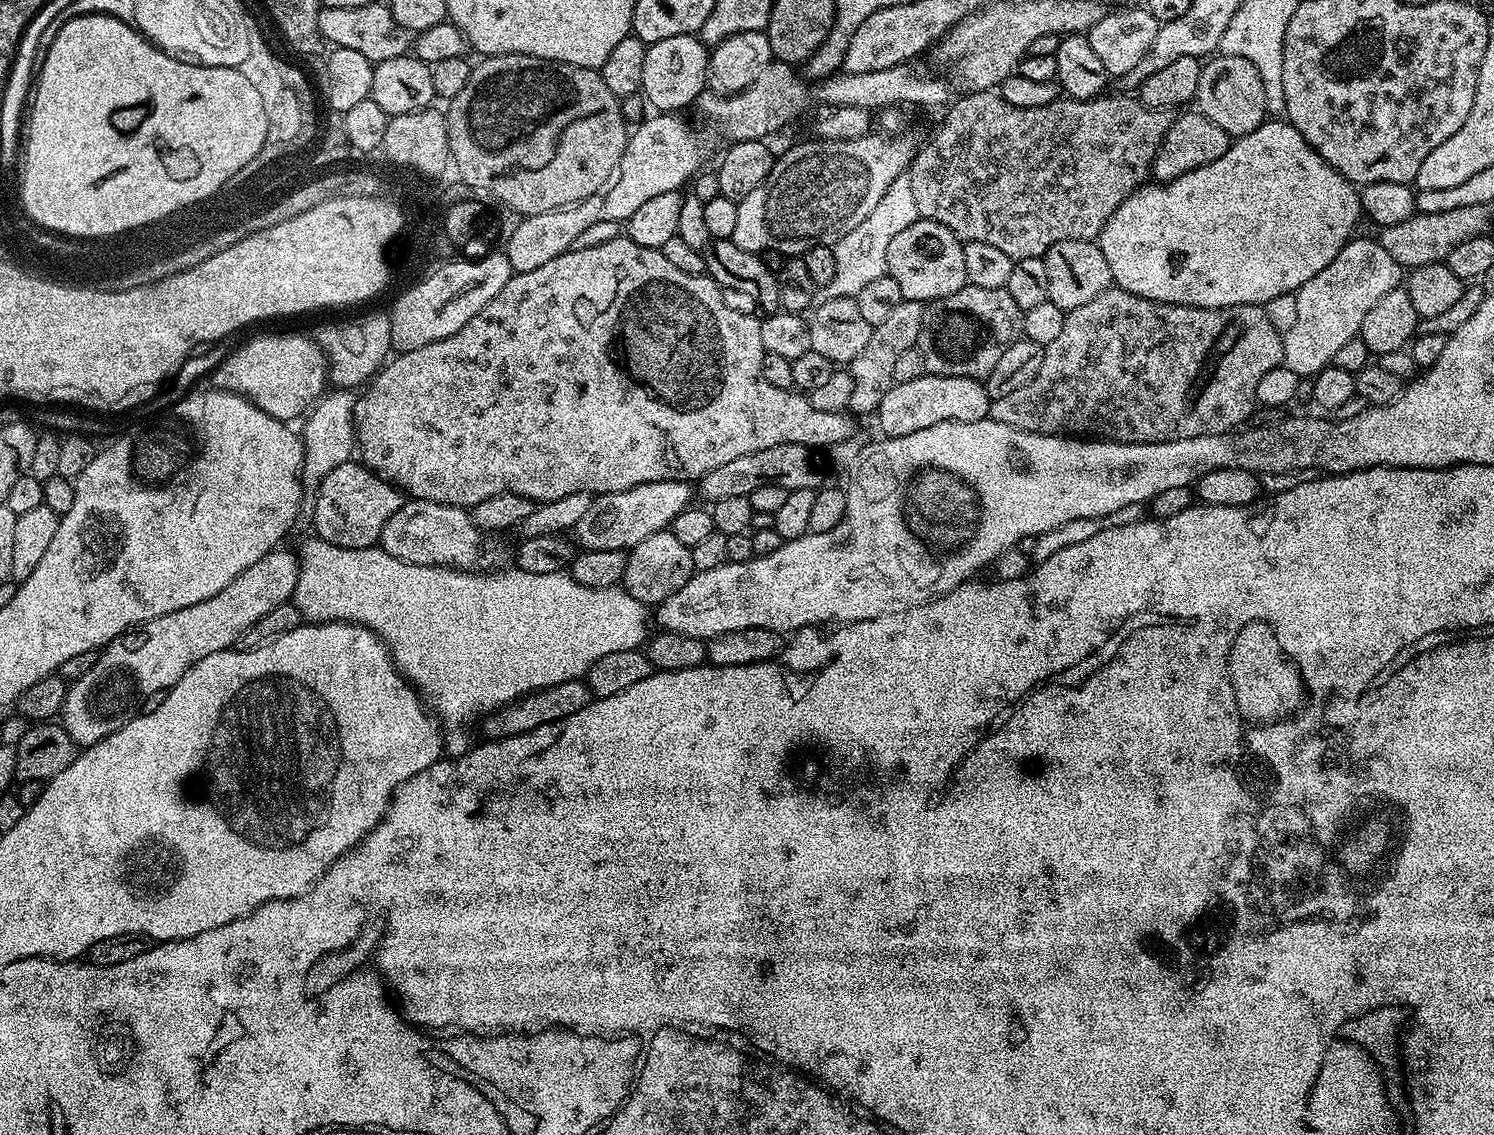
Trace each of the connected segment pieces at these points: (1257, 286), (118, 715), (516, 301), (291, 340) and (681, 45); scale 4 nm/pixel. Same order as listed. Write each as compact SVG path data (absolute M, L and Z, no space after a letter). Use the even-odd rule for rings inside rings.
M1265 119L1264 123L1245 136L1233 139L1232 145L1222 154L1222 158L1214 158L1206 166L1198 166L1198 170L1190 170L1190 174L1182 174L1182 178L1174 178L1167 182L1148 182L1136 189L1114 210L1110 222L1100 231L1098 243L1106 262L1112 271L1113 285L1130 294L1138 294L1142 298L1150 298L1154 302L1167 304L1185 304L1195 308L1225 308L1239 304L1263 305L1270 302L1270 298L1278 298L1278 294L1297 292L1314 274L1322 274L1334 258L1338 258L1340 251L1348 241L1353 239L1356 223L1362 220L1360 206L1360 192L1357 185L1346 179L1338 170L1334 170L1318 155L1312 147L1294 130L1287 119Z
M274 550L254 562L254 566L242 570L214 598L186 606L186 610L174 610L174 614L162 614L104 645L90 670L68 684L68 693L60 707L59 723L72 741L87 746L114 734L114 730L137 715L150 694L173 688L202 658L229 651L258 618L289 603L298 582L300 561L295 551L280 551Z
M627 234L589 249L571 249L534 270L517 272L493 300L486 302L486 306L458 330L458 334L430 342L430 346L418 346L418 350L393 355L376 373L363 389L364 397L360 396L355 403L355 443L359 459L382 479L395 484L405 497L471 509L472 505L503 492L522 494L522 498L545 504L566 498L566 494L621 492L646 482L663 480L691 481L733 458L742 458L742 454L754 454L754 450L770 450L770 446L779 444L804 444L813 450L828 450L851 441L853 417L847 411L814 410L807 395L770 386L770 382L762 378L765 350L760 320L748 312L731 308L723 295L720 285L711 276L685 274L675 268L659 248L638 246Z
M288 332L285 336L256 336L253 340L246 341L241 348L234 349L217 366L211 383L217 388L246 397L247 400L254 402L256 406L266 410L274 418L285 422L296 422L292 420L299 421L325 395L329 387L328 357L311 335L295 336L294 333Z
M695 35L666 38L648 45L642 70L642 96L657 113L676 114L687 104L695 105L705 91L709 49Z

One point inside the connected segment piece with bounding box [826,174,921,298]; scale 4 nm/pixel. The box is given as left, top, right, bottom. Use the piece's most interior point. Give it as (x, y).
(859, 257)

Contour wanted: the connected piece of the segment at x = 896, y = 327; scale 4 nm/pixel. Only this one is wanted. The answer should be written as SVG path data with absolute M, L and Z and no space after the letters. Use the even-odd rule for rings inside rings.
M902 299L898 302L898 307L882 323L873 327L866 350L862 350L862 354L858 354L858 358L854 358L850 365L854 378L854 394L850 394L847 406L849 413L875 413L882 398L886 398L886 390L890 390L893 386L894 364L906 350L919 345L920 327L924 325L925 315L926 308L921 301Z

